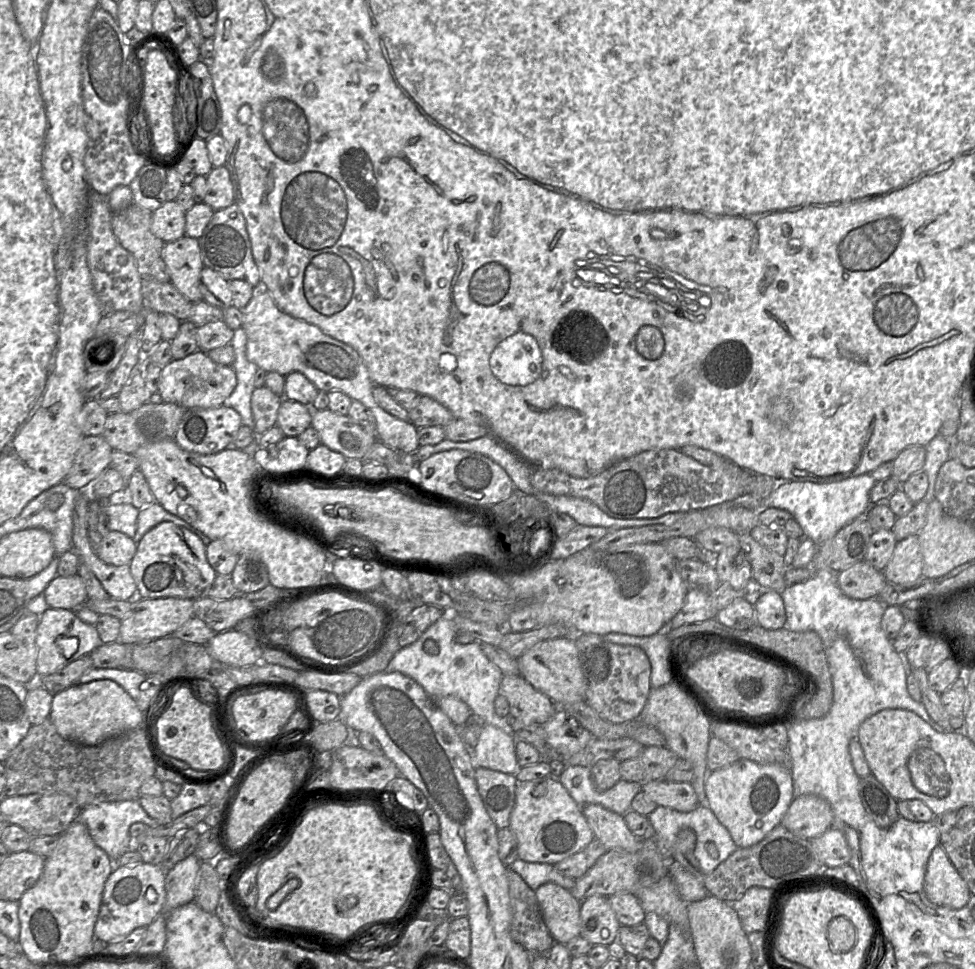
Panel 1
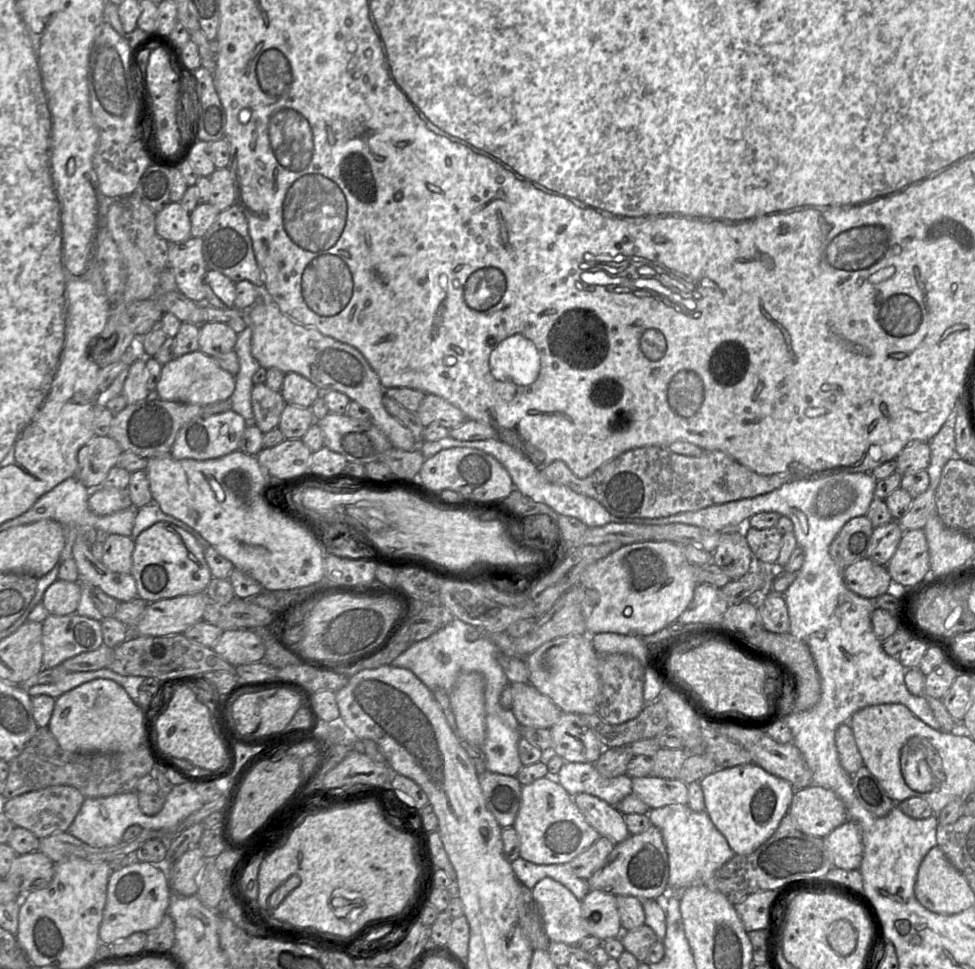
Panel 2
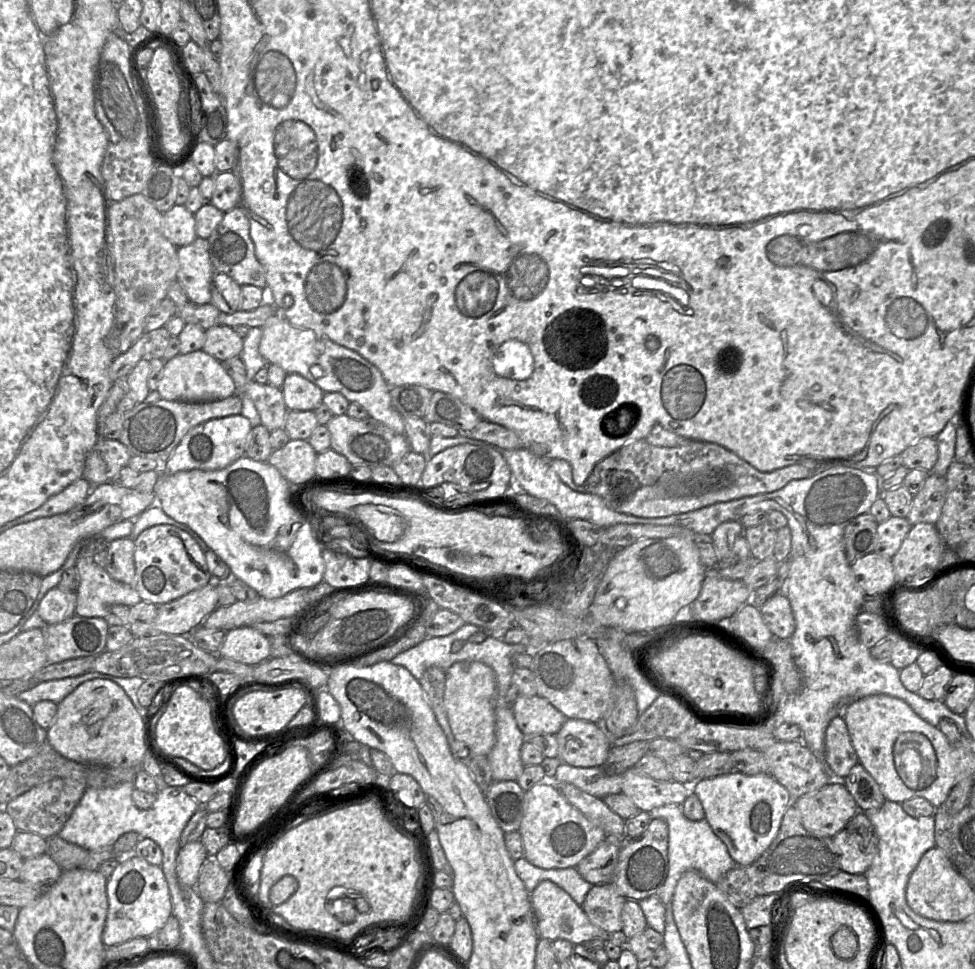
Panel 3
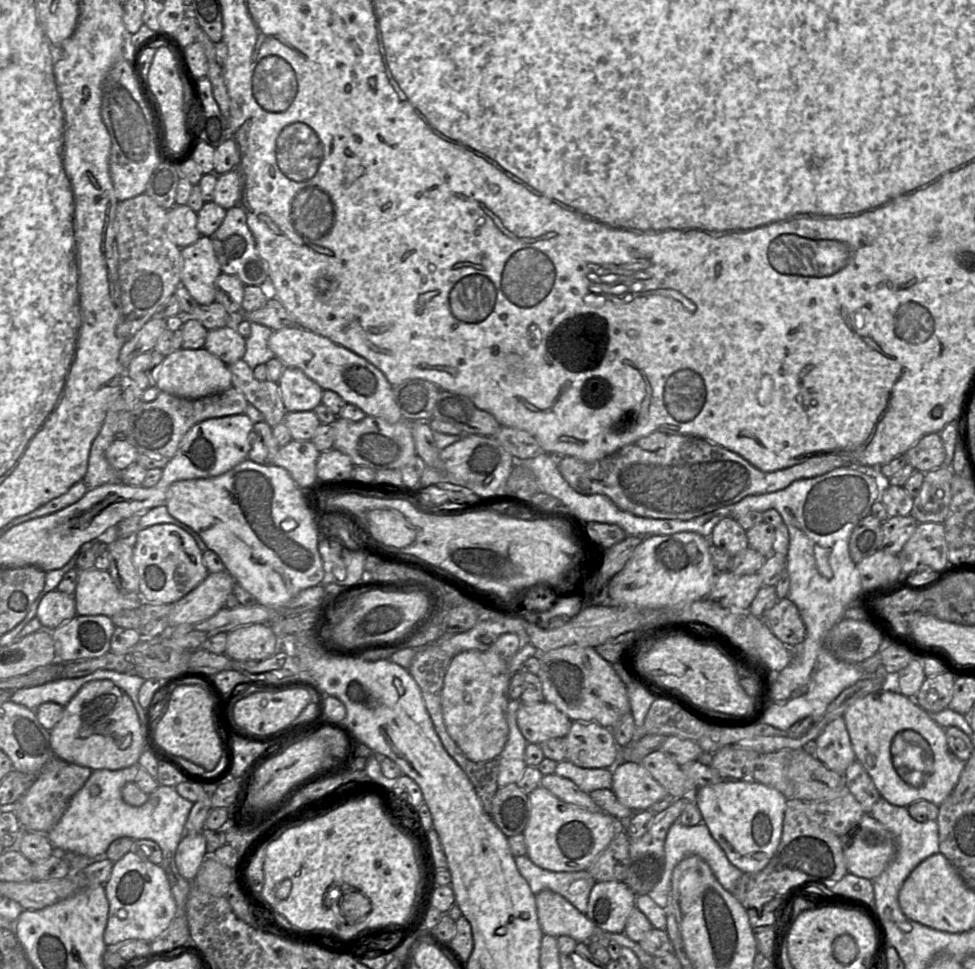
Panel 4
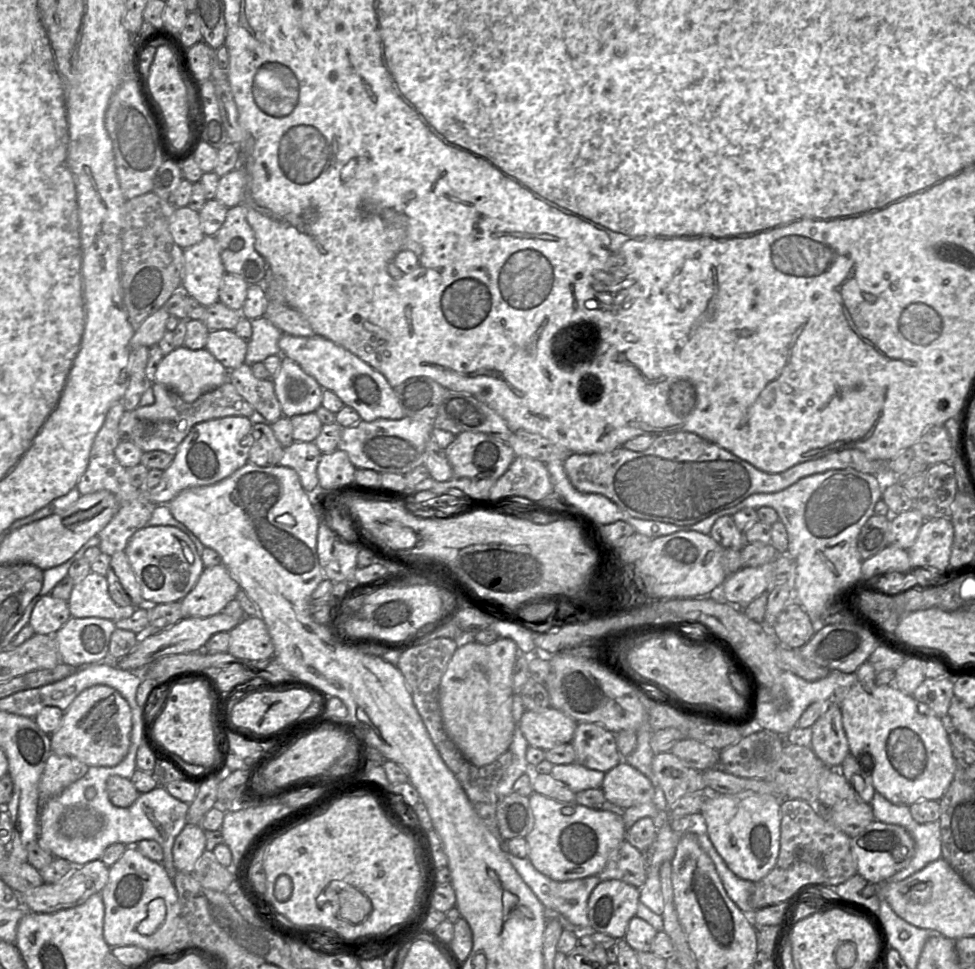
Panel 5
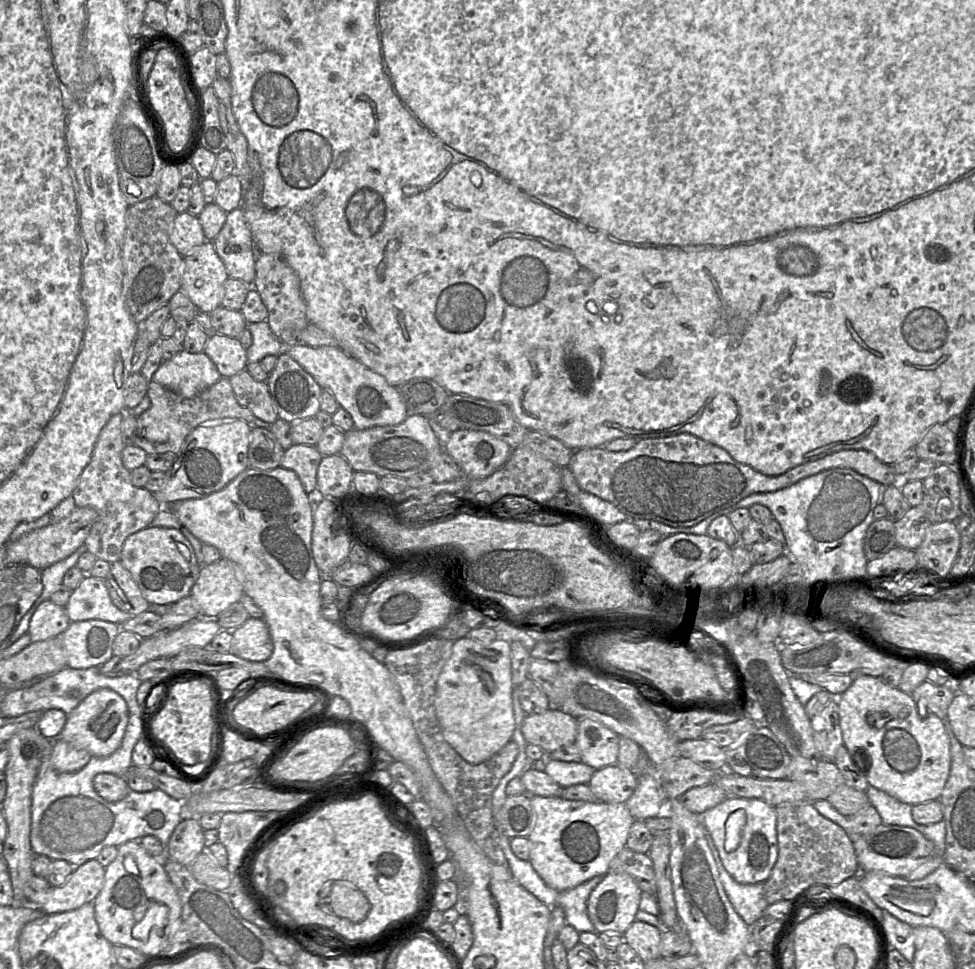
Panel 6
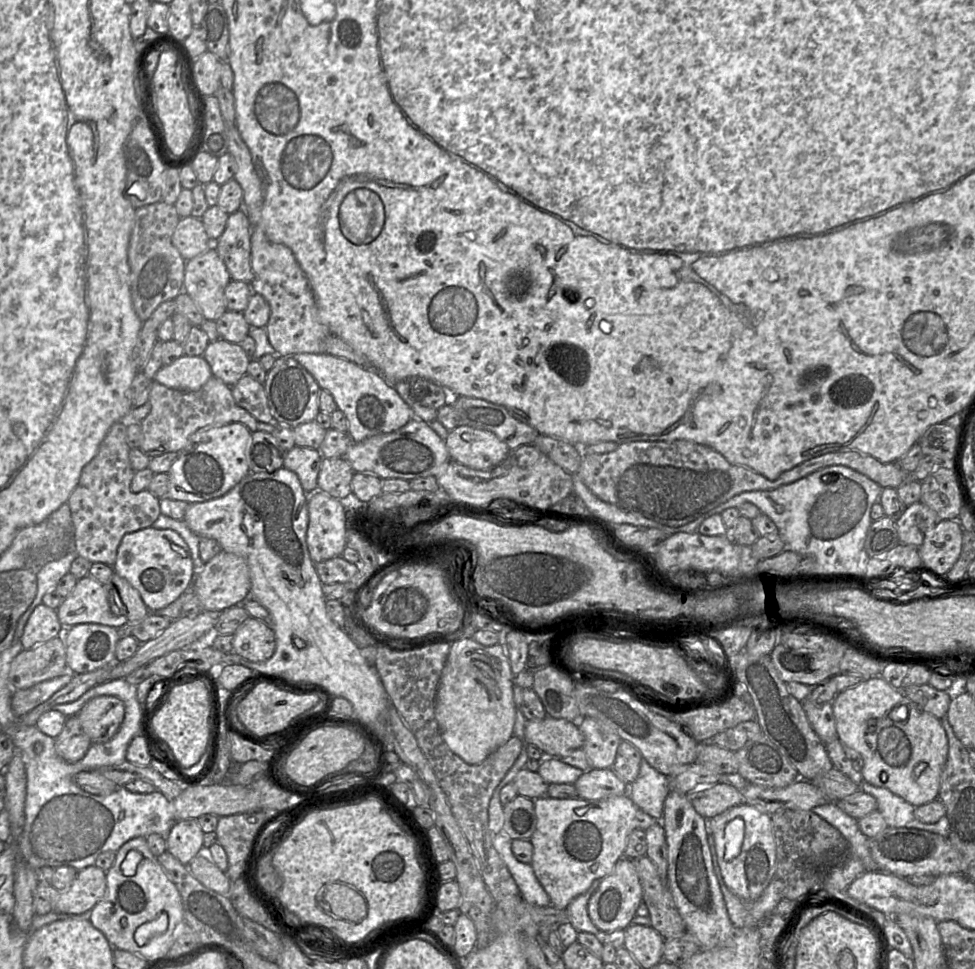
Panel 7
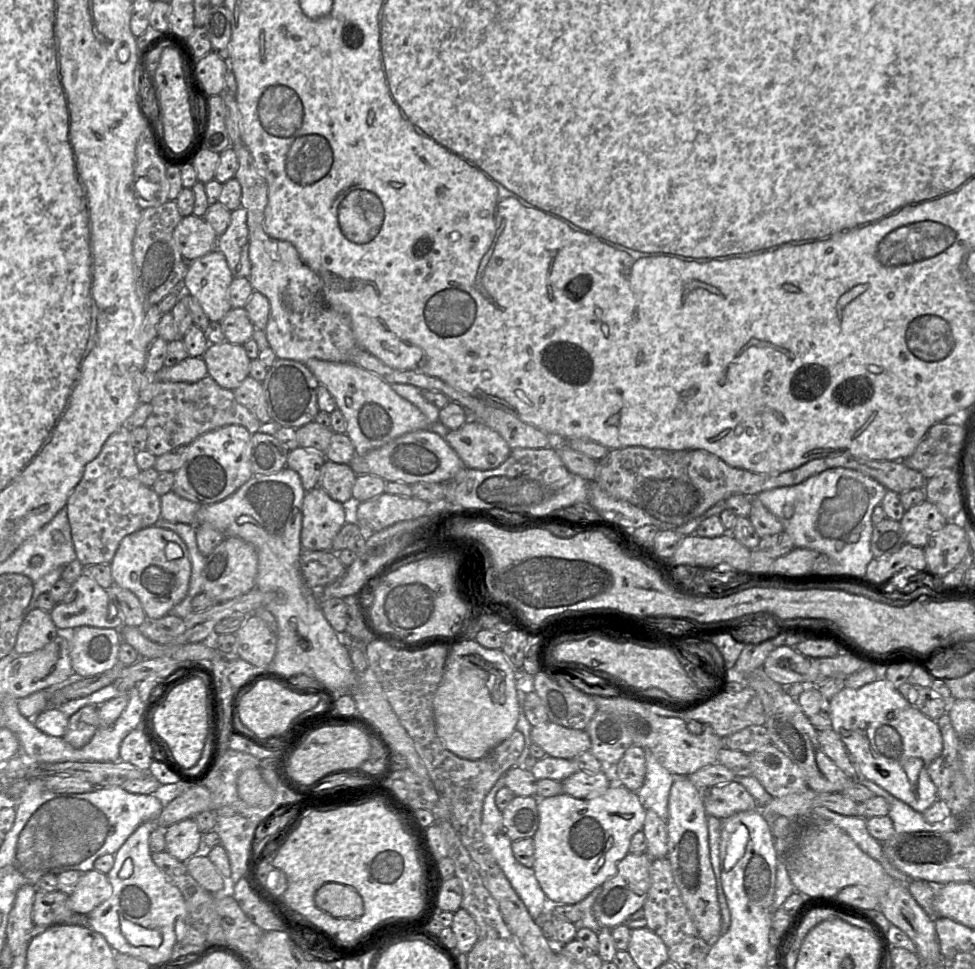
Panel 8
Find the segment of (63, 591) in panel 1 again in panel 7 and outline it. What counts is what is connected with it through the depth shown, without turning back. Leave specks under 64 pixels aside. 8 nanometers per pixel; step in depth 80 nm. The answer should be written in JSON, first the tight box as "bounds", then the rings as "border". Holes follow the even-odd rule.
{"bounds":[19,603,64,649],"border":[[[40,603],[27,620],[19,641],[23,649],[30,649],[57,636],[63,636],[64,631],[56,610]]]}

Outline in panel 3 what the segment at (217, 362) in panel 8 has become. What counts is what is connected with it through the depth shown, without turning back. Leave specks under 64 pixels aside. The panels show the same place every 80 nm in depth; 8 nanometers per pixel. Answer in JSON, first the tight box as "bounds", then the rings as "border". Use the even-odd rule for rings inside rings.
{"bounds":[203,324,243,362],"border":[[[217,324],[206,330],[203,351],[220,362],[240,356],[243,350],[243,338],[232,327]]]}

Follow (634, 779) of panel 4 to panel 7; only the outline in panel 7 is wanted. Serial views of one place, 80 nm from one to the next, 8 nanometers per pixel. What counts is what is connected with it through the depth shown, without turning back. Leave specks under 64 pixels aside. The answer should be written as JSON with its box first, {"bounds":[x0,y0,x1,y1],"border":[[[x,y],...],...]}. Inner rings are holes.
{"bounds":[574,768,628,800],"border":[[[612,768],[585,771],[575,781],[574,787],[578,797],[585,800],[600,800],[628,793],[628,785],[617,777]]]}

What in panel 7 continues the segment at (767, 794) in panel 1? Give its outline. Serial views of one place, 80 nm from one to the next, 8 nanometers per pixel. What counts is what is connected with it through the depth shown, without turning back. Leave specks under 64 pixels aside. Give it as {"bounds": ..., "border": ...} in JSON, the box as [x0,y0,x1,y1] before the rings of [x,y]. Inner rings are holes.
{"bounds":[707,803,776,901],"border":[[[741,803],[707,820],[714,836],[718,864],[726,886],[745,901],[757,900],[776,872],[771,815]]]}

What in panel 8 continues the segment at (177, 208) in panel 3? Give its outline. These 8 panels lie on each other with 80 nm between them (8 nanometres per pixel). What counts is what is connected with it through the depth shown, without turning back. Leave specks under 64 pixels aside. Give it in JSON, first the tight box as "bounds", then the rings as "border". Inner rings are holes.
{"bounds":[173,216,218,261],"border":[[[183,216],[173,238],[186,261],[194,261],[216,249],[218,235],[202,217]]]}

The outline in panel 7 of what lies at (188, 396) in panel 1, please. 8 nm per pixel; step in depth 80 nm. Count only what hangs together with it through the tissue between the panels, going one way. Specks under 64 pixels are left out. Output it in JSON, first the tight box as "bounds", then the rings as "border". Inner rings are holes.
{"bounds":[153,355,213,391],"border":[[[183,355],[171,365],[164,365],[153,381],[182,391],[196,391],[213,376],[203,356]]]}

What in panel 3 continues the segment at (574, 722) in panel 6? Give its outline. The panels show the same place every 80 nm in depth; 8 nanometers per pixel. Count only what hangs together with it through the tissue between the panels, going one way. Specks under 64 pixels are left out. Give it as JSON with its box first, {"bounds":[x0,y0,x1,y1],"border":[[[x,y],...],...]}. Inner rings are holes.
{"bounds":[511,694,566,737],"border":[[[519,694],[511,708],[516,724],[525,737],[556,735],[566,720],[560,711],[539,695],[529,697]]]}

